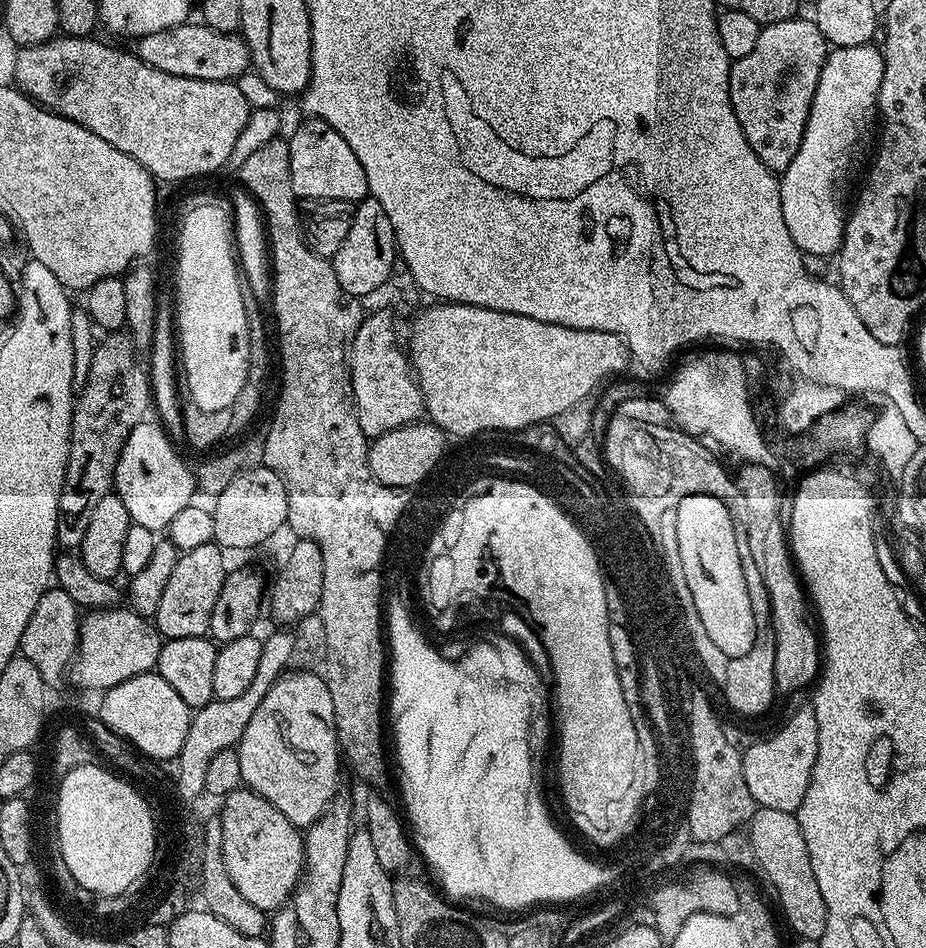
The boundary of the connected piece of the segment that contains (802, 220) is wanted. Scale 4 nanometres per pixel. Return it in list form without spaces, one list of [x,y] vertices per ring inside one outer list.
[[[869,42],[850,46],[849,48],[833,47],[829,51],[826,62],[822,66],[822,78],[818,78],[818,90],[814,92],[814,102],[810,106],[810,114],[806,122],[806,130],[802,134],[802,146],[798,146],[798,154],[794,154],[794,162],[786,166],[786,170],[779,177],[780,197],[782,198],[782,218],[786,218],[786,230],[790,230],[790,238],[801,252],[812,256],[832,256],[835,257],[840,251],[840,243],[844,237],[844,221],[846,219],[846,204],[844,208],[844,191],[852,184],[852,171],[856,168],[856,159],[860,156],[860,147],[864,144],[864,139],[868,136],[868,131],[878,120],[878,101],[880,98],[880,87],[882,86],[882,70],[884,69],[884,54],[879,47],[875,48],[875,43]]]

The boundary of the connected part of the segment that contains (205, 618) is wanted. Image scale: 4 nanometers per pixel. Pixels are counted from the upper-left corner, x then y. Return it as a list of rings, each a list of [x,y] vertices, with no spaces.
[[[215,542],[204,543],[194,550],[181,553],[166,582],[165,593],[154,617],[154,626],[163,639],[200,637],[209,633],[210,615],[228,573],[223,555],[223,549]]]

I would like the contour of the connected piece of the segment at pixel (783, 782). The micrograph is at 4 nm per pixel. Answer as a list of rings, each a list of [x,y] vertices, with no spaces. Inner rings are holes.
[[[810,706],[800,708],[773,736],[743,749],[744,773],[750,794],[757,805],[770,810],[786,810],[796,813],[806,798],[806,786],[810,786],[810,774],[814,770],[814,758],[818,758],[818,722]]]

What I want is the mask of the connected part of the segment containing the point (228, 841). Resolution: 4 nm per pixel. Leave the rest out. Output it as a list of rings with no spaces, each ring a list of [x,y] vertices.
[[[239,786],[224,797],[218,819],[222,822],[222,856],[231,882],[254,906],[265,912],[274,912],[281,907],[299,883],[304,865],[304,843],[301,831],[295,828],[266,798],[247,786]]]

